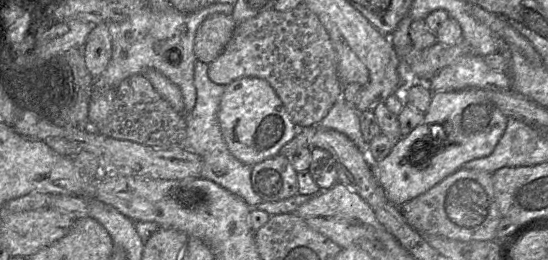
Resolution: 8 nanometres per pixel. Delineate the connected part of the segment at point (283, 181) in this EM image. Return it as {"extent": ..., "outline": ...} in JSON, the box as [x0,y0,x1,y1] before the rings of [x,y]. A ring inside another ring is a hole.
{"extent":[251,154,298,202],"outline":[[[280,154],[252,166],[251,185],[262,202],[283,201],[298,194],[297,172],[287,157]]]}

